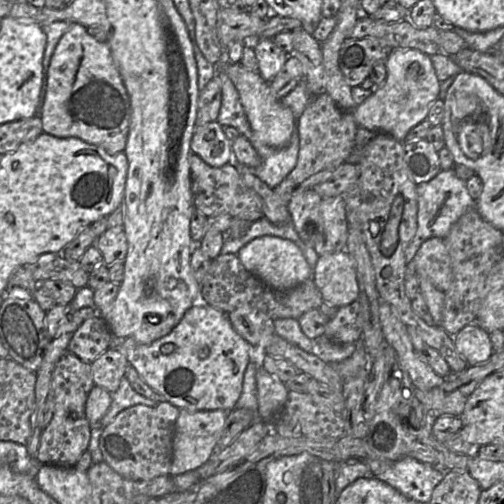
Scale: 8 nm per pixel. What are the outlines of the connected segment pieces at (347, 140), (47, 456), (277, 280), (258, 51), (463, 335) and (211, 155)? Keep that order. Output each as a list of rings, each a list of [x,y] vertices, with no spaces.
[[[322,93],[311,98],[297,120],[296,127],[299,135],[297,164],[282,182],[273,188],[285,205],[304,180],[322,171],[332,171],[346,162],[354,147],[358,124],[353,112],[343,110],[327,93]]]
[[[67,350],[56,364],[51,378],[51,390],[55,400],[54,416],[41,435],[36,456],[40,463],[75,467],[82,454],[88,450],[91,425],[85,414],[85,404],[94,385],[91,364]]]
[[[270,235],[261,236],[243,246],[237,256],[249,272],[275,291],[293,289],[312,276],[312,269],[301,250],[294,242],[288,239]]]
[[[271,38],[255,39],[253,48],[258,62],[258,71],[265,81],[272,80],[290,56],[279,48]]]
[[[475,322],[464,326],[454,335],[454,343],[468,366],[482,364],[493,354],[490,334]]]
[[[218,121],[195,128],[191,152],[212,167],[221,167],[233,161],[232,141],[225,135]]]

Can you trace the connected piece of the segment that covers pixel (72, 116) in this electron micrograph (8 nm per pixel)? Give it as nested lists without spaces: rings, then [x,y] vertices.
[[[71,24],[53,52],[47,87],[41,89],[36,115],[41,118],[46,134],[77,138],[111,155],[125,151],[131,119],[130,98],[107,41],[96,40],[82,24]]]

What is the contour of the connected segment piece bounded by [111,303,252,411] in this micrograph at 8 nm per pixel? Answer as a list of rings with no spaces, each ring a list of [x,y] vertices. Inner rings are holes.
[[[207,303],[193,305],[169,334],[151,344],[125,338],[111,348],[119,349],[166,401],[189,411],[234,409],[242,393],[244,373],[252,360],[252,346],[238,334],[224,312]]]

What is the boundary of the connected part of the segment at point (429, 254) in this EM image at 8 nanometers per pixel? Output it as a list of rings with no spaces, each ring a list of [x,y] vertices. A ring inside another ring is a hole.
[[[432,237],[417,250],[413,262],[416,275],[425,276],[438,290],[445,292],[453,280],[452,263],[444,240]]]

